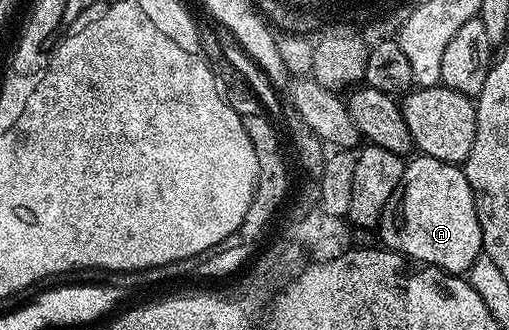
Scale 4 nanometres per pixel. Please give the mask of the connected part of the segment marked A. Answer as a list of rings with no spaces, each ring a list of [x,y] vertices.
[[[418,154],[416,158],[410,158],[406,162],[403,177],[395,193],[391,193],[391,201],[387,201],[383,209],[379,224],[382,239],[380,242],[388,250],[400,253],[406,260],[418,259],[421,262],[418,264],[428,265],[442,273],[464,276],[473,266],[473,262],[483,254],[481,226],[471,185],[458,164],[444,163],[430,155]]]

